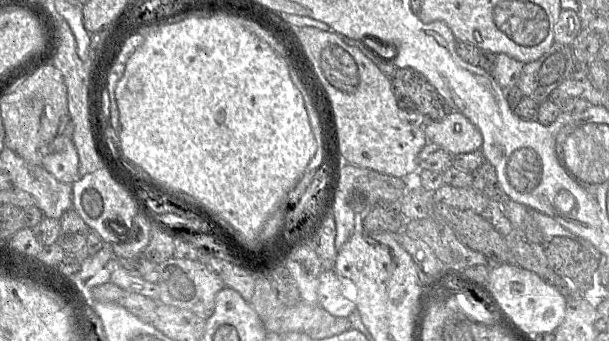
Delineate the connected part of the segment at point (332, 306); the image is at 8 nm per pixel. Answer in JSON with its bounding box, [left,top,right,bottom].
[317,268,356,317]

